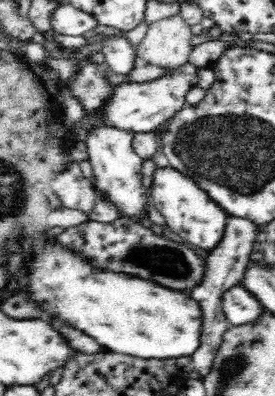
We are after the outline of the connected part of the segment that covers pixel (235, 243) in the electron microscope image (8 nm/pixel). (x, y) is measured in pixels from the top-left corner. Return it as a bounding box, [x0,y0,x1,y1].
[191,216,258,376]

